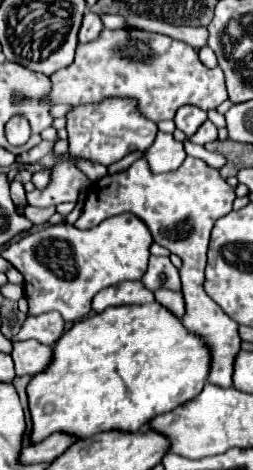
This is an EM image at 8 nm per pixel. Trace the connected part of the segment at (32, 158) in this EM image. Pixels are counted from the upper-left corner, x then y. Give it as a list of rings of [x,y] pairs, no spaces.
[[[42,140],[40,144],[29,151],[22,153],[16,157],[16,162],[21,164],[34,163],[43,158],[48,153],[51,153],[54,147],[54,142]]]

